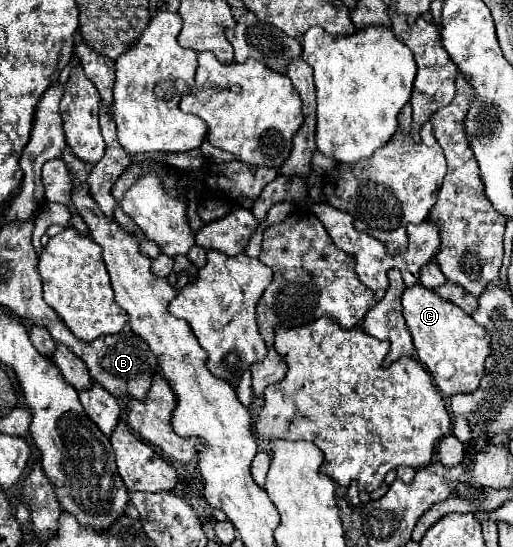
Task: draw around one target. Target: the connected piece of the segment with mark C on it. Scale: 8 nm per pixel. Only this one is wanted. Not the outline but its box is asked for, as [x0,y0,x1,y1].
[403,282,489,396]

